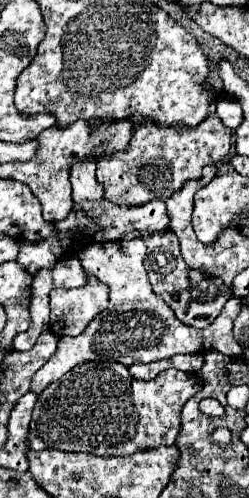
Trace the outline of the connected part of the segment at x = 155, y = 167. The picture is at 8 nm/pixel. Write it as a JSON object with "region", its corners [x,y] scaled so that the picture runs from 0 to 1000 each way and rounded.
{"region":[[[843,227],[795,255],[755,263],[635,263],[627,247],[570,231],[530,231],[522,243],[546,243],[546,263],[530,267],[514,303],[458,303],[386,327],[386,355],[418,371],[418,396],[474,412],[578,412],[610,400],[667,404],[747,363],[811,359],[811,339],[900,323],[924,303],[932,259],[867,227]]]}

